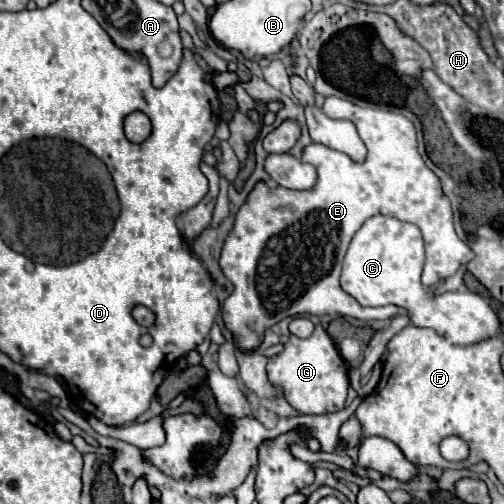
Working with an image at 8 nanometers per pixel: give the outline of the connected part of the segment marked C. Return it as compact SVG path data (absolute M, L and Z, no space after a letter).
M370 217L352 237L342 267L342 289L358 299L362 305L398 305L404 307L412 325L430 327L454 345L474 345L492 339L500 333L500 319L494 307L478 293L450 291L430 297L420 283L420 269L424 267L424 247L420 229L412 223L394 217Z

